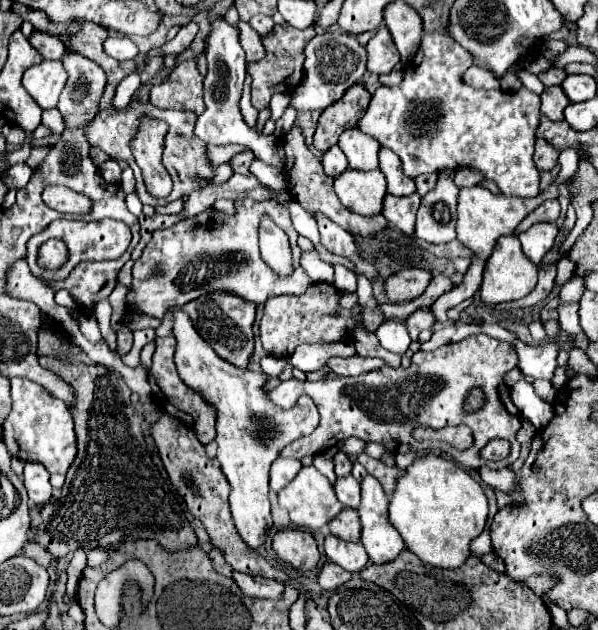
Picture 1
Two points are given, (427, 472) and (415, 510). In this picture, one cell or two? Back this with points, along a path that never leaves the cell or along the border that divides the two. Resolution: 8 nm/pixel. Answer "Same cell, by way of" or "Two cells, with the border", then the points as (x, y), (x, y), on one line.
Same cell, by way of (424, 493)

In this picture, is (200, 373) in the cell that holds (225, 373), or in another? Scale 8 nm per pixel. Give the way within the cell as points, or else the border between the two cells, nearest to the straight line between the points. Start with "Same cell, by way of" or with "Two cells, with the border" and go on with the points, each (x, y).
Same cell, by way of (212, 380)

